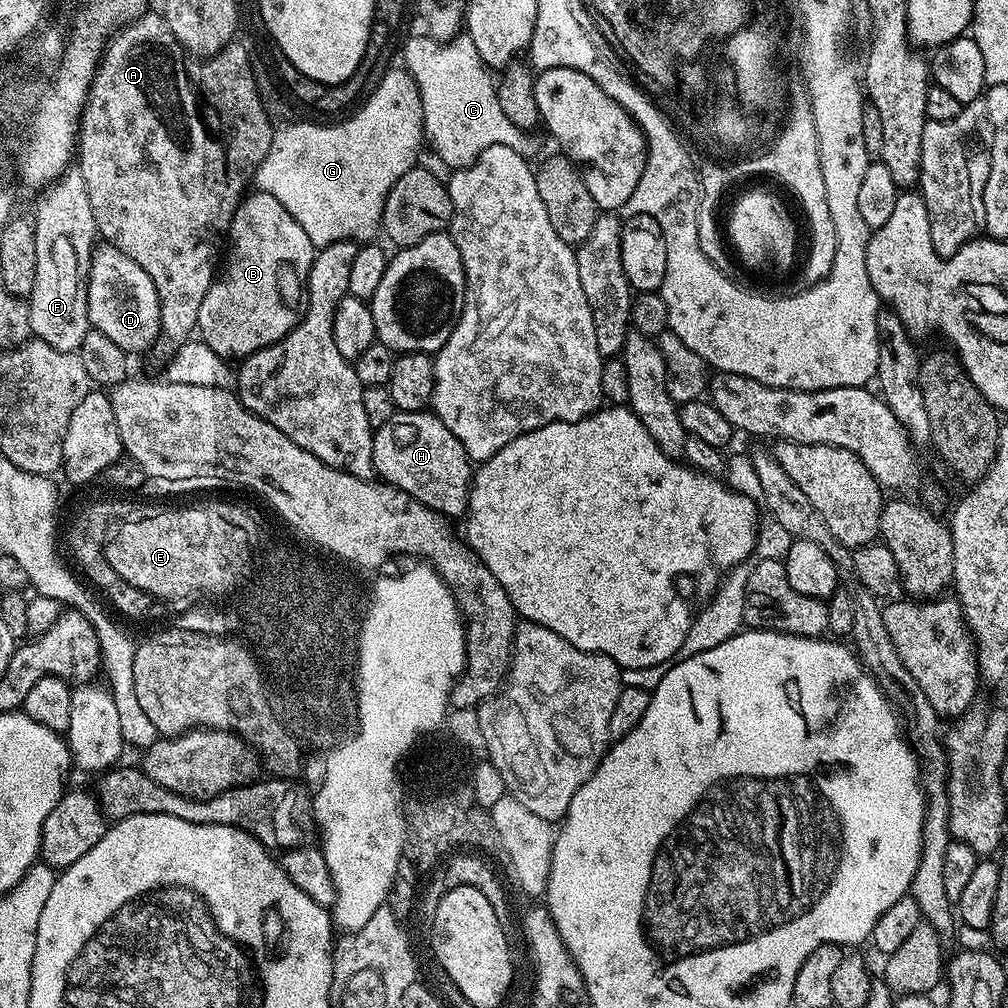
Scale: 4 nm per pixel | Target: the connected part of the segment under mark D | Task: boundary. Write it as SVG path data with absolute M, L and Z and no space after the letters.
M100 242L91 253L86 268L88 286L88 323L106 334L127 354L144 352L157 339L161 339L160 299L154 282L134 258L126 258L113 244Z

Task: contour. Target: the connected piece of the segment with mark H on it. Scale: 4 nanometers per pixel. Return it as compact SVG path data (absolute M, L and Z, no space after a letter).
M431 411L397 412L372 434L372 466L375 475L385 485L391 486L407 496L412 496L420 504L445 517L460 516L464 512L464 487L468 484L468 464L470 457L464 447L450 434L448 427Z

